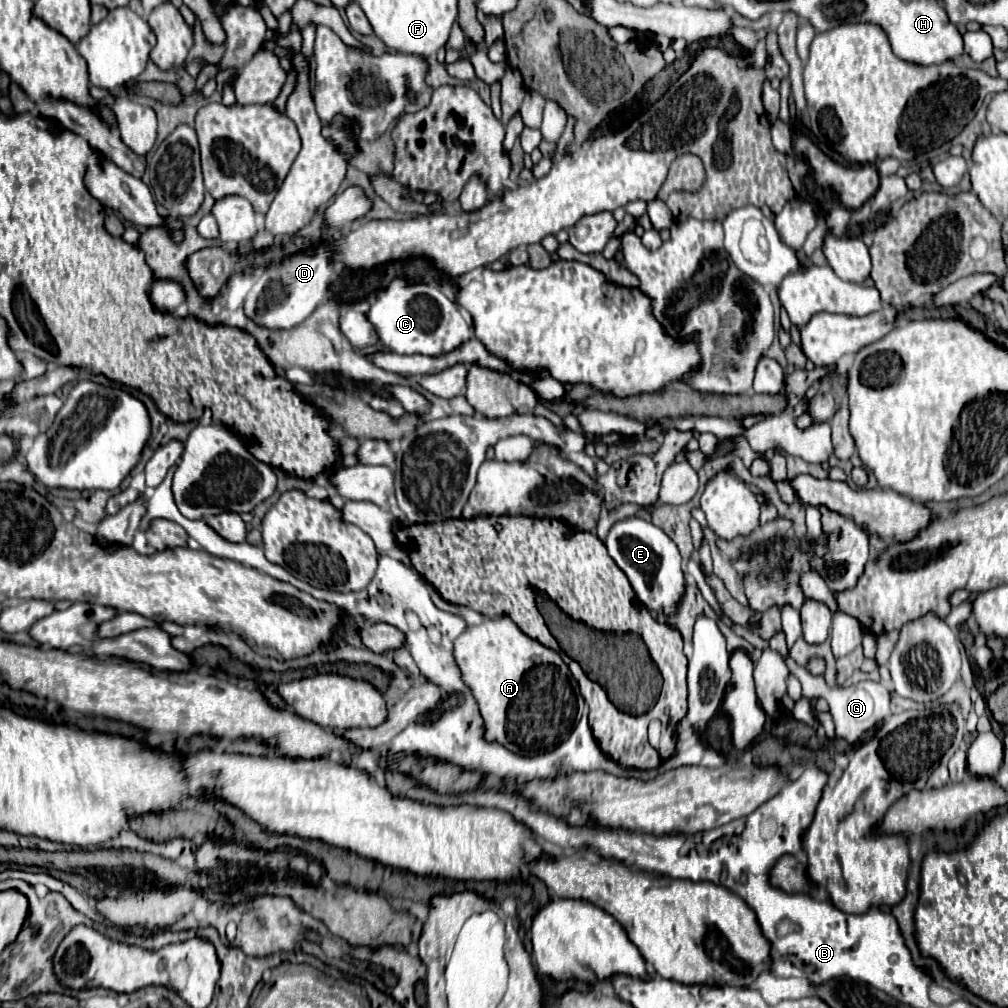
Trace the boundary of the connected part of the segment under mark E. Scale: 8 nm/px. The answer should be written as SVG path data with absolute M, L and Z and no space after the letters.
M630 516L616 522L606 538L606 548L610 558L628 576L632 590L640 604L644 604L652 616L664 620L668 614L676 612L676 604L684 594L684 574L680 568L680 554L676 544L652 522Z

